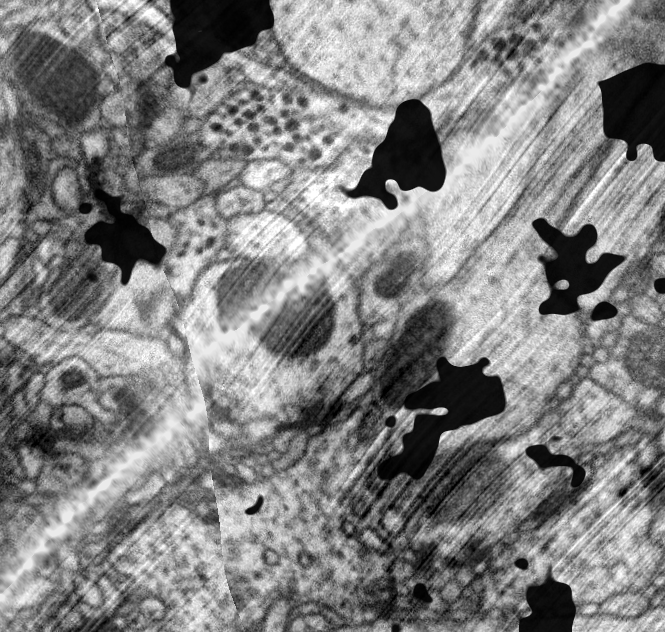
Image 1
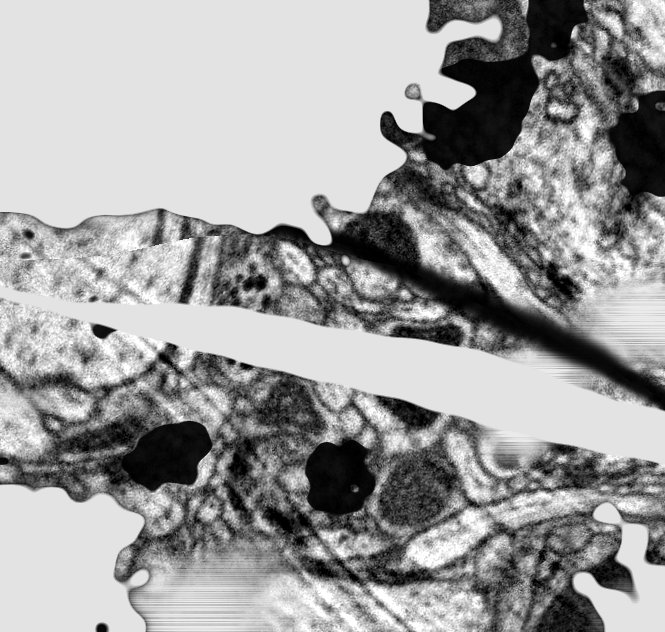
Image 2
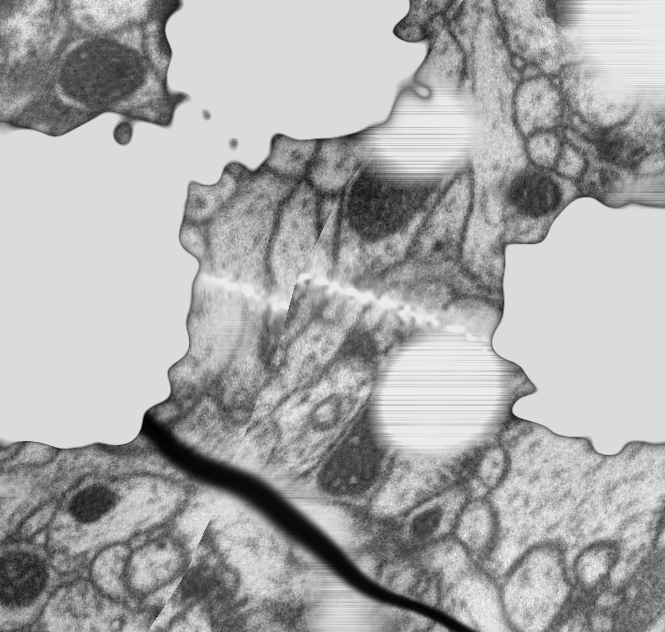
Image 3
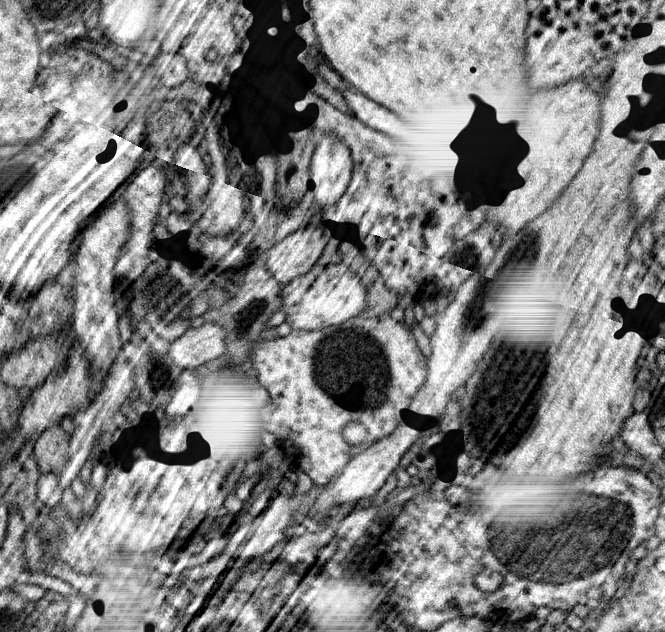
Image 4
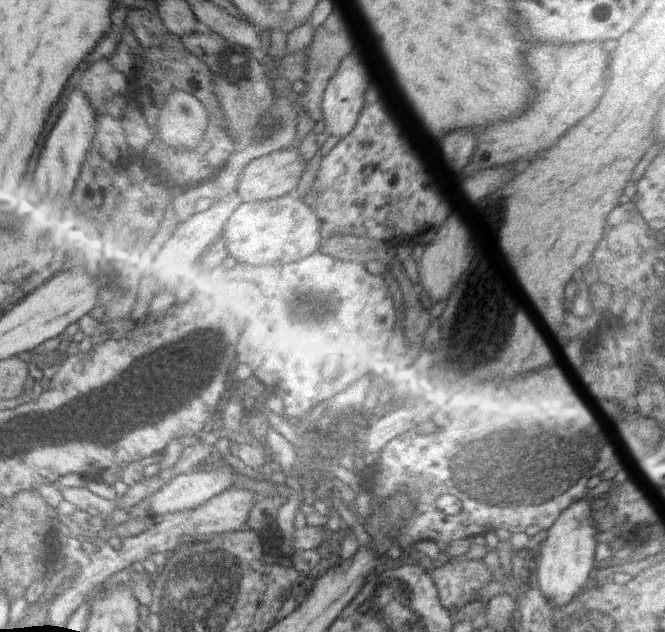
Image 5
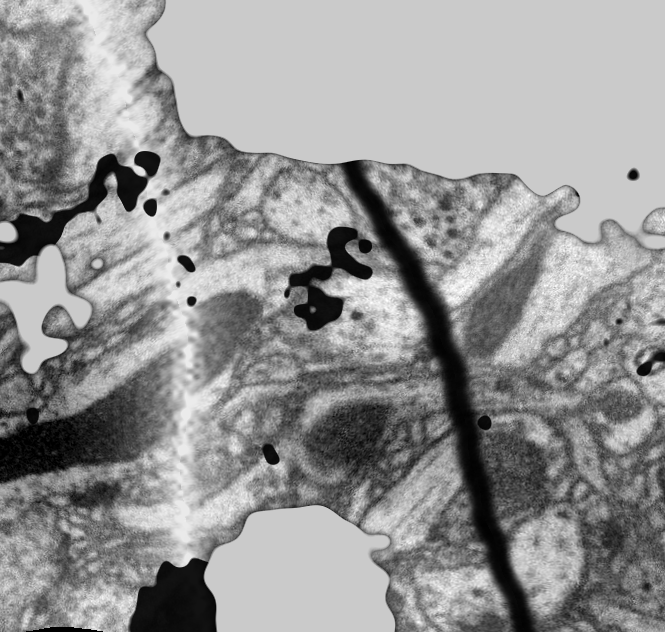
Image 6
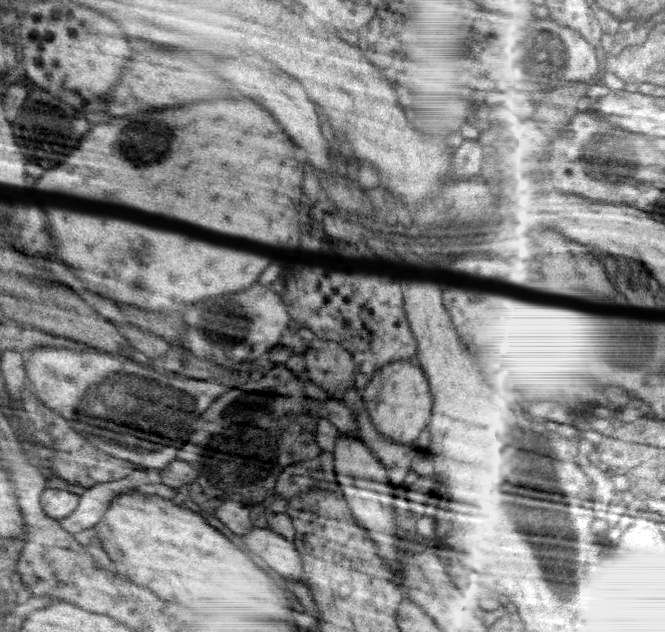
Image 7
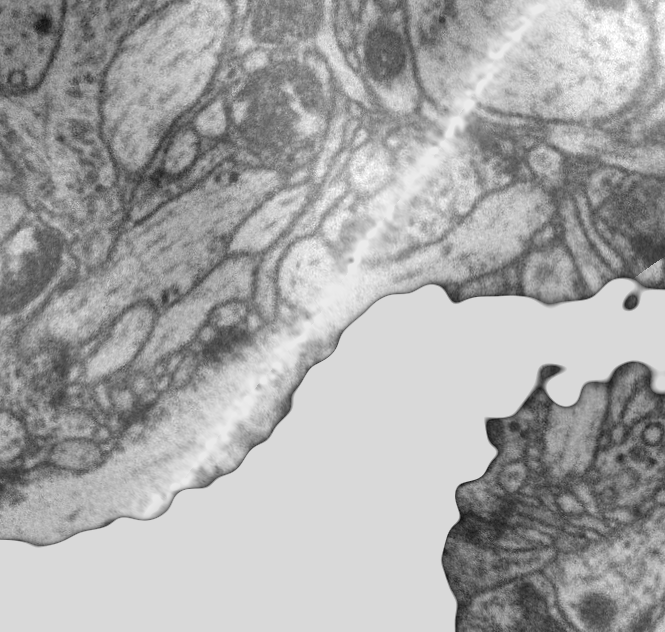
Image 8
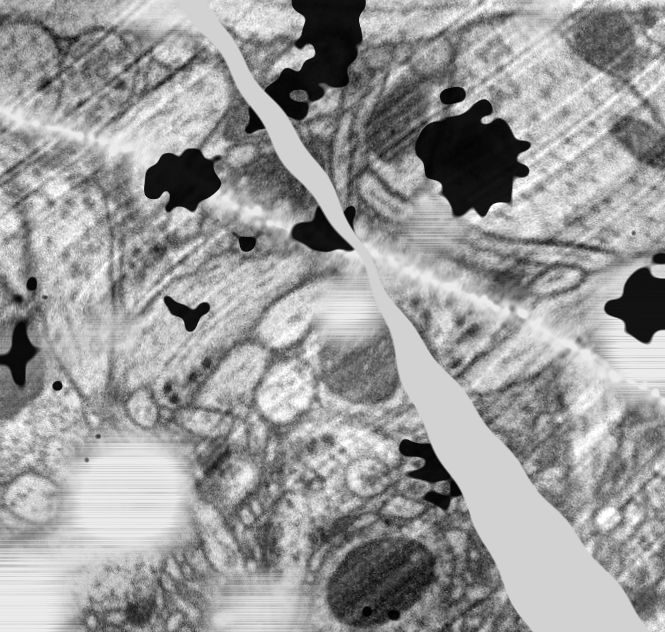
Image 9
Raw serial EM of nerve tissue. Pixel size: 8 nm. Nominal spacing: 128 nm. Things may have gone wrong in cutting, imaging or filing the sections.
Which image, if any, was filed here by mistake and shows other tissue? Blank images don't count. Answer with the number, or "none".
3

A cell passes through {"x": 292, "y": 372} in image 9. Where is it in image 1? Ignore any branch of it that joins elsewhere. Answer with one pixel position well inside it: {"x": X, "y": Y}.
{"x": 265, "y": 235}

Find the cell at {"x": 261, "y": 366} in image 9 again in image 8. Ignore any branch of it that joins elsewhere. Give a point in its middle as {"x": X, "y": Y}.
{"x": 178, "y": 326}

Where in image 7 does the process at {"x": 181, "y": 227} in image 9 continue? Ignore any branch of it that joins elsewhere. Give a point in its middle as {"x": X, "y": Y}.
{"x": 270, "y": 546}

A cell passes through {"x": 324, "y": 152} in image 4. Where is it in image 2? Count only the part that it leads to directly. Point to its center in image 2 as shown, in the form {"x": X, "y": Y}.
{"x": 295, "y": 264}

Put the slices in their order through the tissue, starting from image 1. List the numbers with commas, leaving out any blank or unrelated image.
1, 2, 4, 5, 6, 7, 8, 9

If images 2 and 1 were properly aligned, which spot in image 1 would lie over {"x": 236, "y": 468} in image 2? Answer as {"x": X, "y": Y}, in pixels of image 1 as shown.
{"x": 149, "y": 77}

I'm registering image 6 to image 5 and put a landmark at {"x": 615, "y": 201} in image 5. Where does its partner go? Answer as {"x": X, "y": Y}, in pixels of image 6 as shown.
{"x": 663, "y": 228}

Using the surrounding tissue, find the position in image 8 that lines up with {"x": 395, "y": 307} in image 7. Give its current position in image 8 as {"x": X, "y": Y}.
{"x": 415, "y": 229}

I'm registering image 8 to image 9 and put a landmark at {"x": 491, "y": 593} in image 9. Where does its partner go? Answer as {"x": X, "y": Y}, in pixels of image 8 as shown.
{"x": 577, "y": 459}

